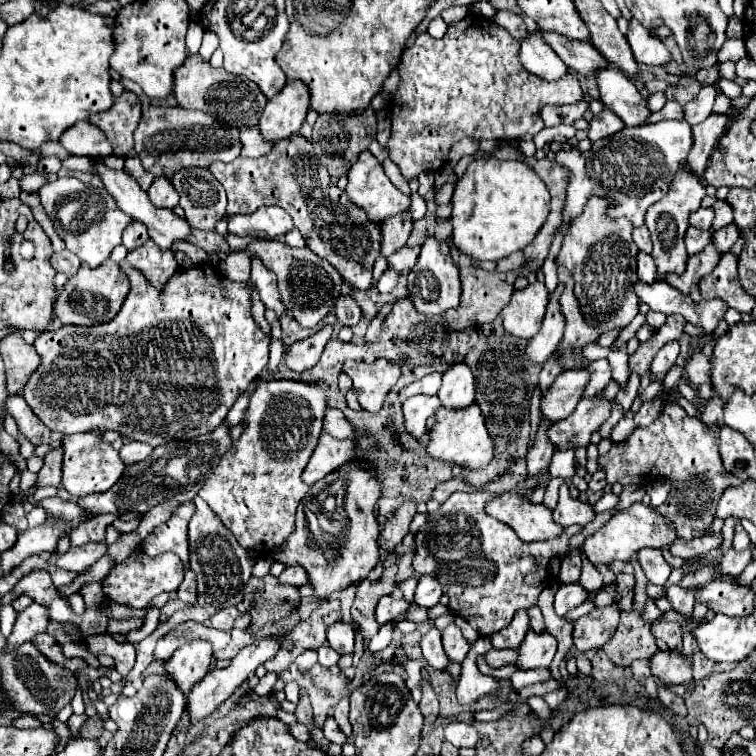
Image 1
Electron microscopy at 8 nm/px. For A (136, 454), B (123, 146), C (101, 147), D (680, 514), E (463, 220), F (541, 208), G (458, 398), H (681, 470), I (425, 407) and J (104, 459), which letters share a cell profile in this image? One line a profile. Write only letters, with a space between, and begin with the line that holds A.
A
B
C
D H
E F
G
I
J

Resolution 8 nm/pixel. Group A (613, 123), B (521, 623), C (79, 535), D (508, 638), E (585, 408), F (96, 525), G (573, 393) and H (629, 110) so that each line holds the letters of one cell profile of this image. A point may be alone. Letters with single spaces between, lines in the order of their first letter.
A
B D
C F
E
G
H

